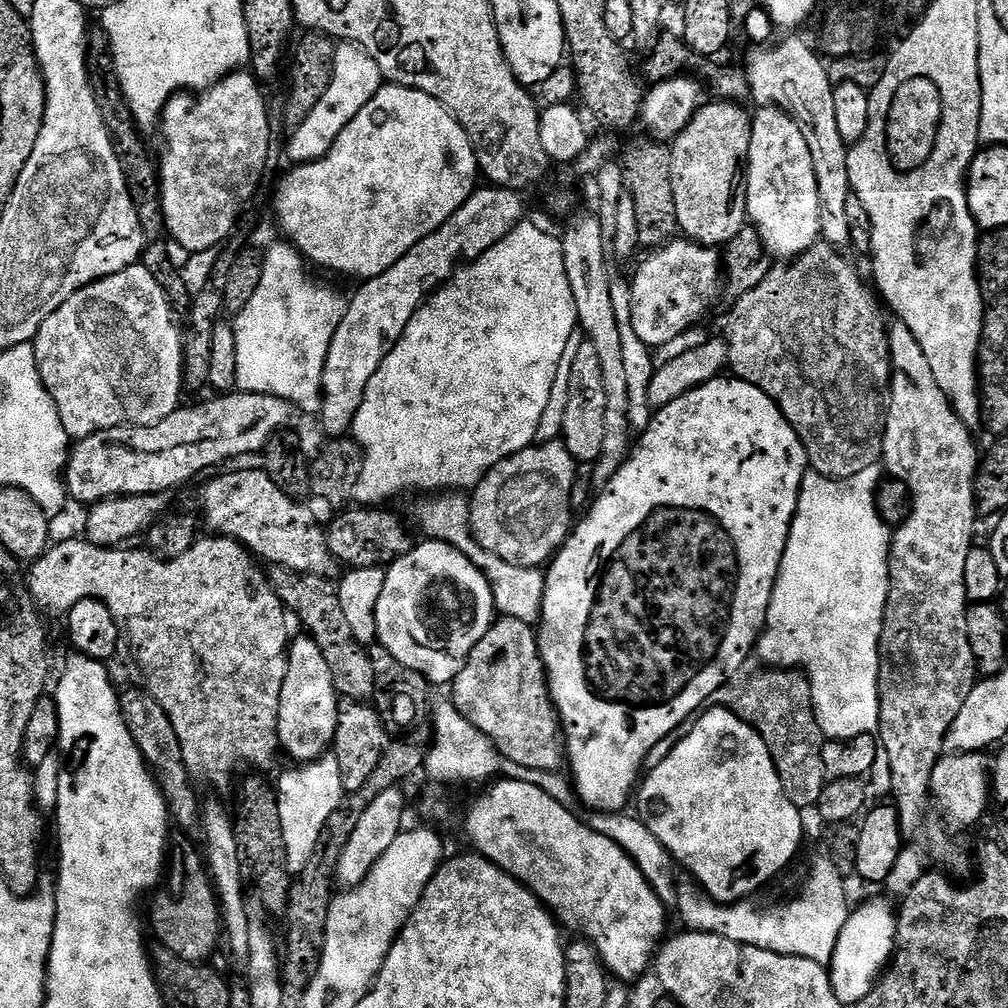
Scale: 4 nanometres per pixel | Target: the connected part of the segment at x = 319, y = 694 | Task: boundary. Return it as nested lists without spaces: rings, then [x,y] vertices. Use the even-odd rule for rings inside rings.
[[[303,635],[297,640],[295,637],[288,645],[288,669],[282,682],[276,726],[279,747],[292,762],[319,760],[331,749],[338,724],[337,709],[340,708],[334,678],[330,678],[330,666],[326,666],[322,650],[318,650],[311,635]]]

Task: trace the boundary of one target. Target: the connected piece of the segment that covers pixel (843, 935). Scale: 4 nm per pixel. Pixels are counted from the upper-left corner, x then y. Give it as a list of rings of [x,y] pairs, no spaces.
[[[868,900],[861,908],[853,907],[848,920],[837,936],[833,948],[832,962],[828,968],[828,977],[832,989],[845,1006],[854,1006],[866,998],[872,987],[884,975],[896,951],[897,913],[884,900]]]

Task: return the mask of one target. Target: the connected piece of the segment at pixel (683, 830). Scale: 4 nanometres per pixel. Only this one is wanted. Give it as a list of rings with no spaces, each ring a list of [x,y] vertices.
[[[719,706],[709,707],[696,722],[697,724],[652,769],[651,767],[647,769],[646,775],[639,781],[638,791],[634,796],[634,808],[636,804],[637,810],[635,811],[638,813],[639,820],[648,827],[650,834],[654,834],[654,838],[658,838],[658,842],[662,842],[662,846],[666,846],[673,861],[679,867],[681,864],[689,872],[685,873],[708,893],[709,898],[720,904],[734,904],[751,897],[748,895],[758,891],[763,884],[770,883],[795,858],[796,851],[799,850],[800,843],[804,840],[804,820],[800,817],[803,815],[801,809],[796,808],[794,802],[790,802],[790,798],[786,798],[782,790],[782,778],[770,758],[770,750],[766,742],[762,742],[762,738],[749,724],[738,719],[729,708]]]

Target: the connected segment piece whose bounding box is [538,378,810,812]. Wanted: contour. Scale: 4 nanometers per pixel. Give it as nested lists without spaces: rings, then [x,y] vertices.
[[[735,378],[724,379],[711,380],[682,394],[653,415],[648,429],[639,433],[637,440],[640,441],[637,444],[635,441],[624,465],[603,485],[601,492],[604,493],[593,502],[588,517],[571,529],[568,539],[546,568],[544,599],[540,601],[538,617],[540,657],[548,674],[548,692],[560,718],[566,768],[572,771],[571,783],[579,803],[584,803],[592,812],[619,812],[627,809],[627,804],[629,807],[630,797],[645,767],[644,759],[687,716],[695,717],[728,678],[749,663],[768,617],[782,554],[786,550],[792,519],[796,516],[800,487],[810,465],[798,434],[790,422],[786,422],[776,403],[762,394],[758,386],[750,386],[746,381]]]

